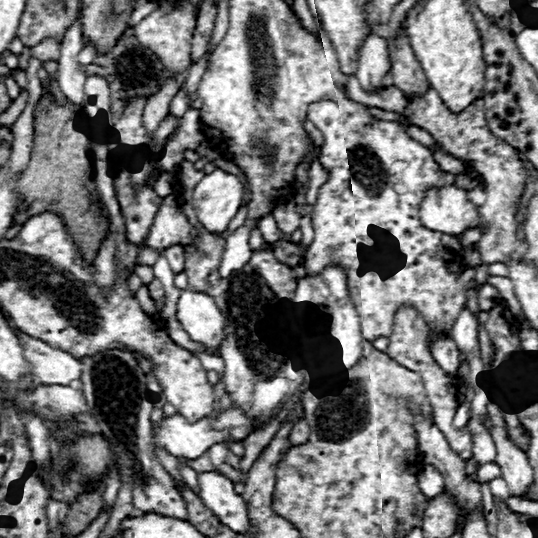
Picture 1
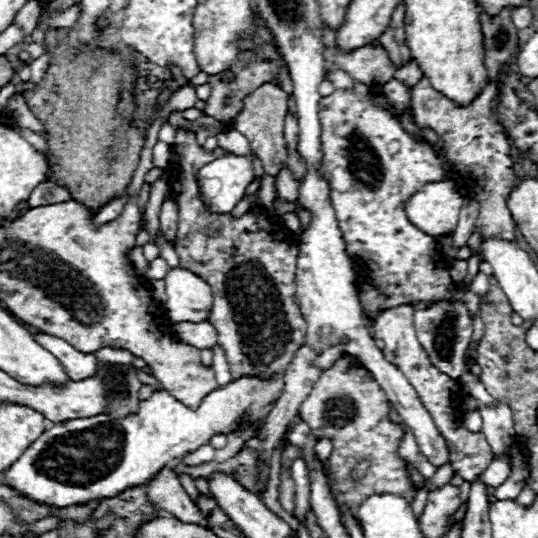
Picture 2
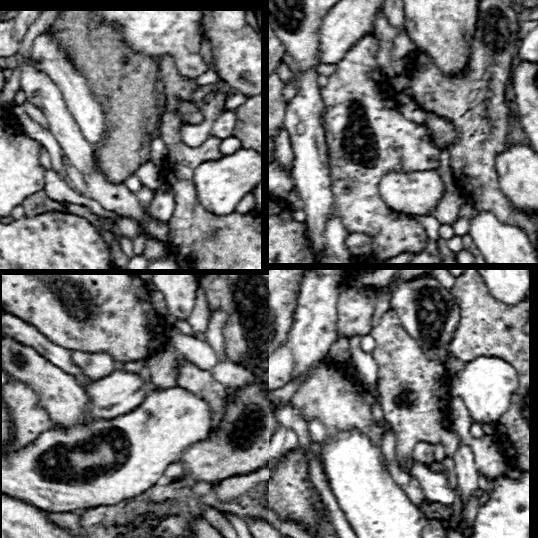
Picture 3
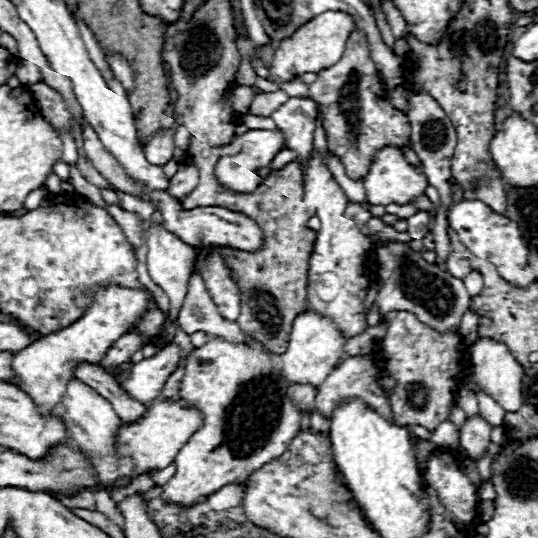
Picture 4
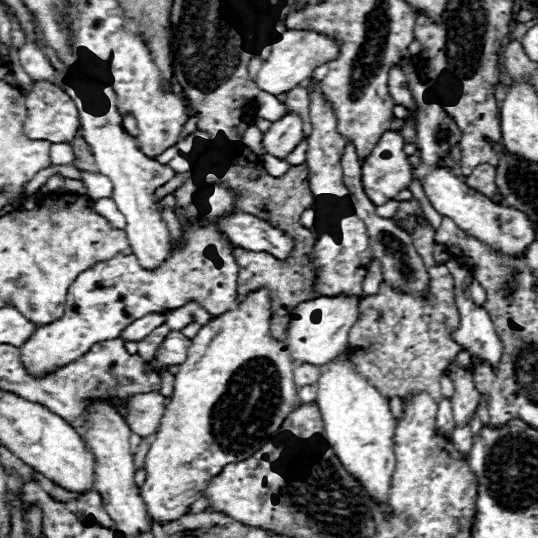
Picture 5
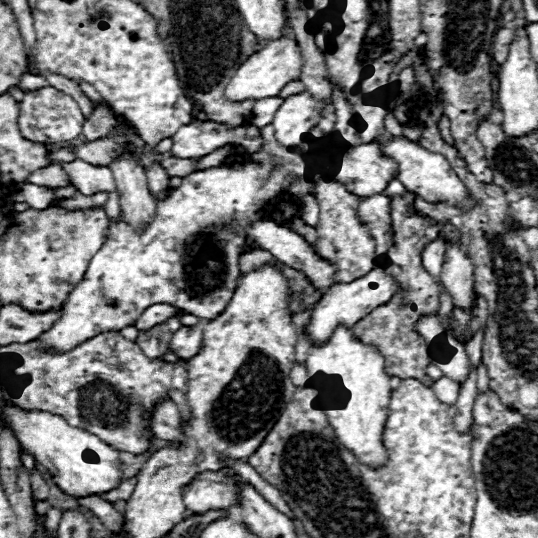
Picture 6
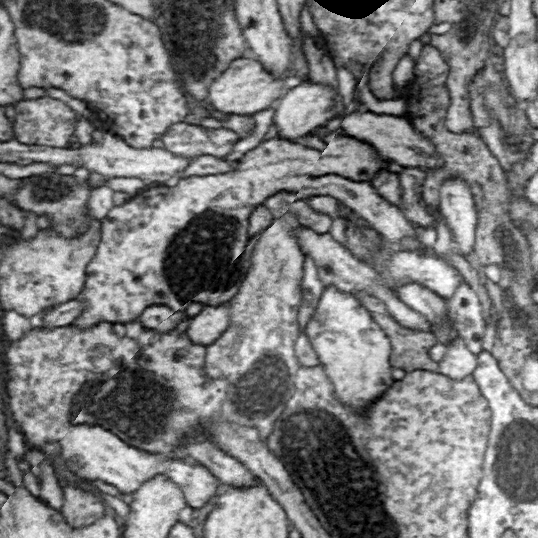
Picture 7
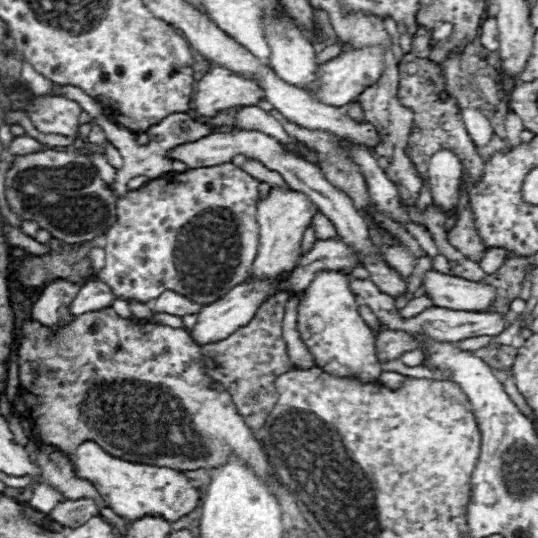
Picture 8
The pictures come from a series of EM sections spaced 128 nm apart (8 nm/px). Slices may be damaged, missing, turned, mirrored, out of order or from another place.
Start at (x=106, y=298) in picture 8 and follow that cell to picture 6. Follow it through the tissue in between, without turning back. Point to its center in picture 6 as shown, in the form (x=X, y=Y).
(x=14, y=325)

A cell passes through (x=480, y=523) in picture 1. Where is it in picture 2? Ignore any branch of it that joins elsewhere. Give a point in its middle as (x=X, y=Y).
(x=476, y=530)

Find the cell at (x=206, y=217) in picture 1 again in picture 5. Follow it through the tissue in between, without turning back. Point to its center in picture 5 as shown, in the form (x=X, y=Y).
(x=286, y=134)

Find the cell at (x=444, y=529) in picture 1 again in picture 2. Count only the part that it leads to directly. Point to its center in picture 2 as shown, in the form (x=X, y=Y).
(x=443, y=501)

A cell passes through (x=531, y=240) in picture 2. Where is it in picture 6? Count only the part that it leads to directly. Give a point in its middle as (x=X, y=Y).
(x=520, y=83)

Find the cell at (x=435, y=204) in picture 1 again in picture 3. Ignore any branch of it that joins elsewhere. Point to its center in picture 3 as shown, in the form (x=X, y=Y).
(x=413, y=192)

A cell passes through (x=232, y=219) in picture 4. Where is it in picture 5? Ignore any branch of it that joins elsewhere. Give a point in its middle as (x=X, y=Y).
(x=246, y=232)

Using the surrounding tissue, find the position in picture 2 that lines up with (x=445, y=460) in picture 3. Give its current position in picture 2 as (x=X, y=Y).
(x=455, y=460)

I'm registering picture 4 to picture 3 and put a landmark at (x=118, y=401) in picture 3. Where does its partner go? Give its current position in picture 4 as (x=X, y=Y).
(x=123, y=398)

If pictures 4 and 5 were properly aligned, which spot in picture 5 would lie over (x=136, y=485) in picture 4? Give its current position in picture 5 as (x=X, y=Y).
(x=129, y=482)

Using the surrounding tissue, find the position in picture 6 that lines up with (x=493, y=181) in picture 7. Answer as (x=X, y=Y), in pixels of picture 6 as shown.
(x=486, y=189)

